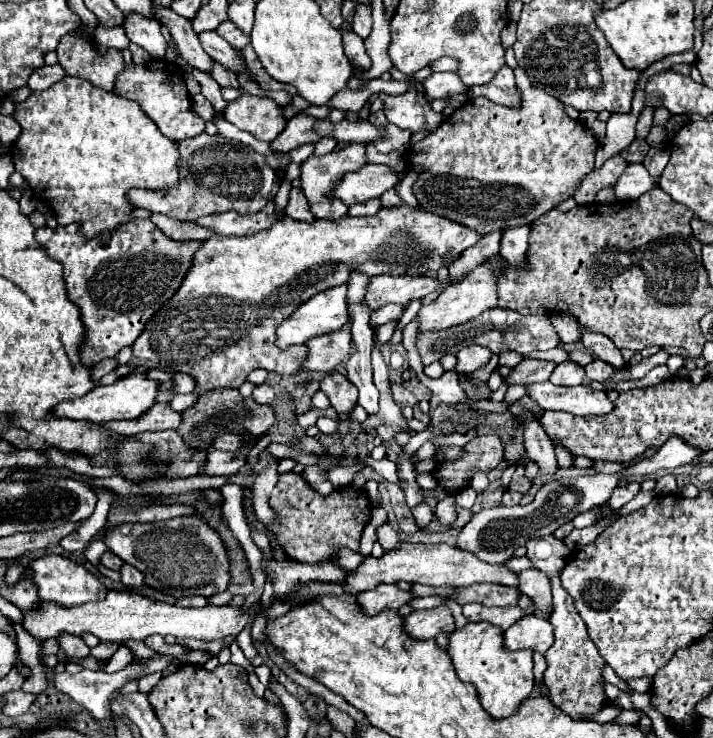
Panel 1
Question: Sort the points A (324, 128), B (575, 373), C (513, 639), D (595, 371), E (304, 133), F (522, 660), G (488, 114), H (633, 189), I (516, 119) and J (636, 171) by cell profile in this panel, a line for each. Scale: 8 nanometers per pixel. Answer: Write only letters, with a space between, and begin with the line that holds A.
A
B
C
D
E
F
G I
H J

